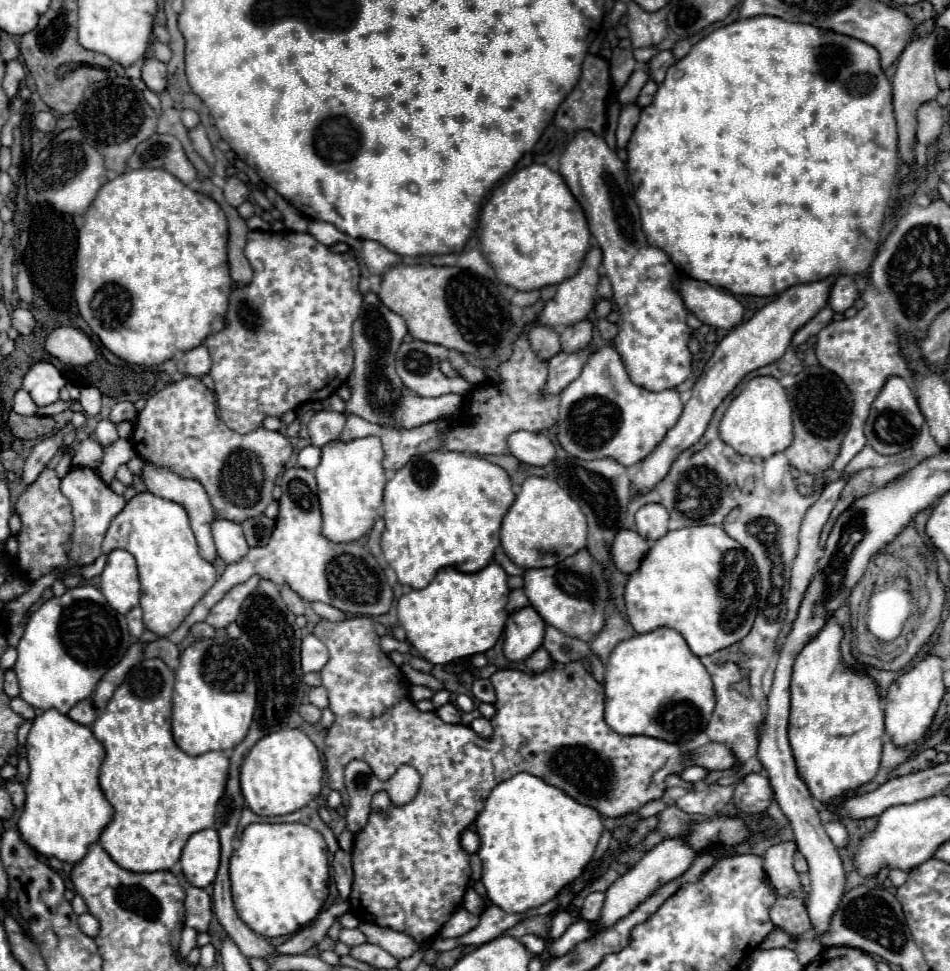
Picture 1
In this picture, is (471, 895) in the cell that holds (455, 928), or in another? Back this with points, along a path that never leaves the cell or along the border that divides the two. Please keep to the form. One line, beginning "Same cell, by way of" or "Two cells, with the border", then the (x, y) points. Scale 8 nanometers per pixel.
Two cells, with the border (462, 907), (467, 909), (469, 913), (476, 916), (480, 916)

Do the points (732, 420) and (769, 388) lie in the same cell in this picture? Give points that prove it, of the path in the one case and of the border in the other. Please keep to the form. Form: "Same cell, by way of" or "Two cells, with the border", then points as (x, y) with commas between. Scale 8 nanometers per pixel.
Same cell, by way of (739, 414)

